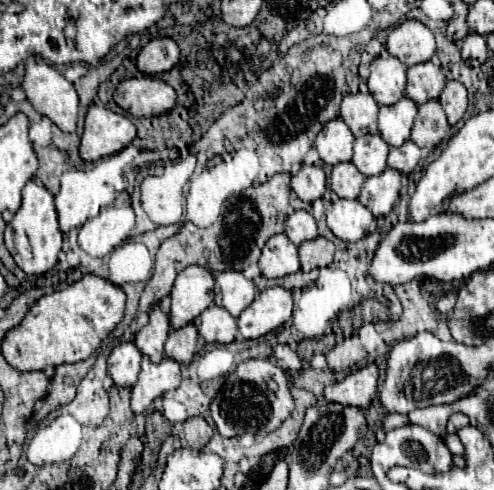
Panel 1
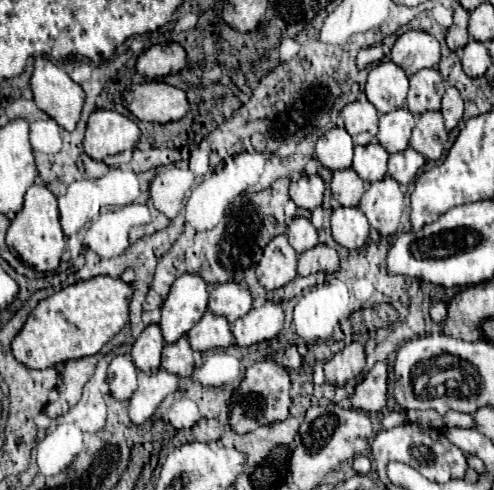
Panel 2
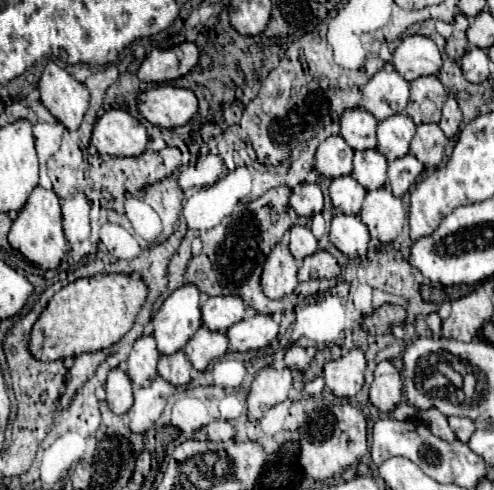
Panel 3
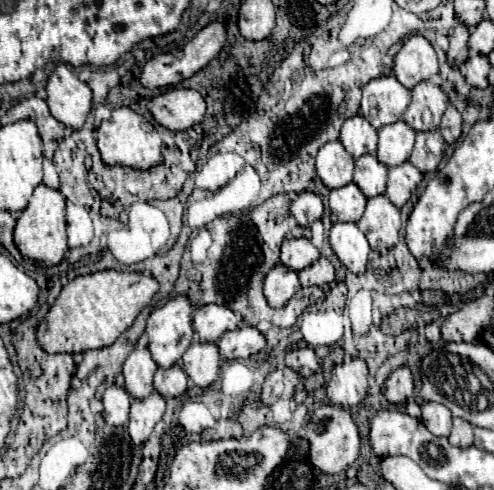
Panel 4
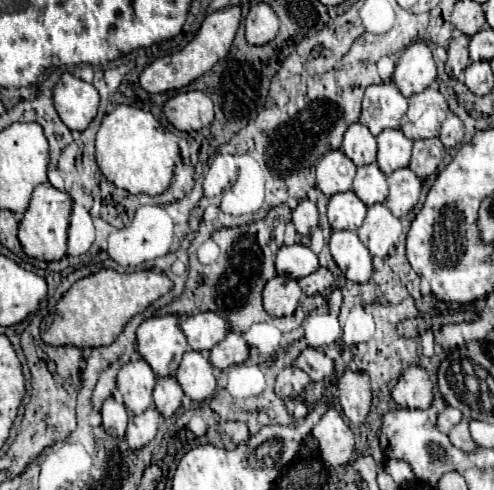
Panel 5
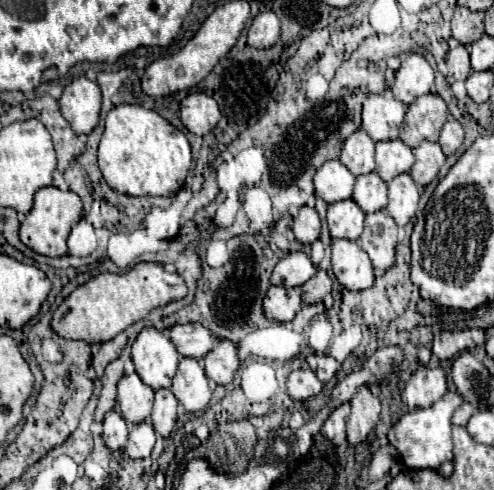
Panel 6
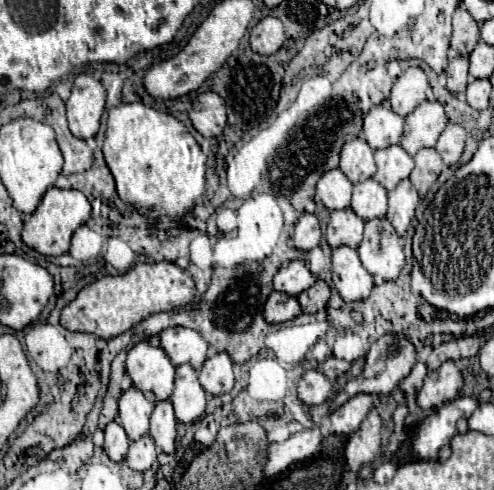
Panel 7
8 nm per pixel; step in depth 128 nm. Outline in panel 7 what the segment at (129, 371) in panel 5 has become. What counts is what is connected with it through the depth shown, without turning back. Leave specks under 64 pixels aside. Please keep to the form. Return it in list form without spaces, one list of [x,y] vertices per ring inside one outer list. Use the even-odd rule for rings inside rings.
[[[130,386],[120,396],[120,420],[130,440],[138,440],[148,434],[148,420],[154,410],[154,404],[136,388]]]

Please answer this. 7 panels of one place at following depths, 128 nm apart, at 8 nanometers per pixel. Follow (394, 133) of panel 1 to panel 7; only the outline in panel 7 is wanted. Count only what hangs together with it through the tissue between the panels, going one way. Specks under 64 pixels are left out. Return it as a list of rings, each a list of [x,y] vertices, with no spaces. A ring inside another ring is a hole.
[[[398,144],[376,150],[374,156],[376,156],[376,164],[378,164],[378,172],[374,174],[374,178],[386,190],[392,190],[400,180],[408,178],[408,174],[414,168],[414,158]]]

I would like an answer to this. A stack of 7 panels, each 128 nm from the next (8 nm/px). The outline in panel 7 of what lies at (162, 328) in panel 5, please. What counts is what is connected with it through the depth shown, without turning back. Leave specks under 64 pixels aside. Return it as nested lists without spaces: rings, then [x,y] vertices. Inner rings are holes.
[[[142,340],[128,350],[126,372],[138,390],[152,402],[166,400],[174,388],[174,364],[168,354],[150,340]]]

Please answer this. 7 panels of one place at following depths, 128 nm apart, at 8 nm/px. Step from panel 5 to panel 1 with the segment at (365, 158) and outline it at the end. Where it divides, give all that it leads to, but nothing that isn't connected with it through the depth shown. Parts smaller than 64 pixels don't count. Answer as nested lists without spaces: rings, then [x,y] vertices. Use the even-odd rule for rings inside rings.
[[[370,92],[348,94],[342,100],[340,116],[350,126],[354,136],[360,136],[366,132],[370,132],[370,134],[378,132],[376,114],[378,114],[378,104]]]

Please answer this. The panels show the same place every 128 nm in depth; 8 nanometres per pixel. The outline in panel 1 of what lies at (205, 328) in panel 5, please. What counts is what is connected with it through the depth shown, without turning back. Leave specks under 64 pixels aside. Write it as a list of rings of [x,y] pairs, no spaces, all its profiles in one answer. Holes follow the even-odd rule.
[[[228,270],[220,272],[214,286],[214,302],[226,308],[234,318],[254,300],[256,286],[242,272]]]

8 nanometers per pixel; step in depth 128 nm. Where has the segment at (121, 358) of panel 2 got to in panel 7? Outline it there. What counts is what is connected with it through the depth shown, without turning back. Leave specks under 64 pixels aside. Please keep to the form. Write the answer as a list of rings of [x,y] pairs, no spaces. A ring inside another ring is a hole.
[[[110,422],[104,428],[104,432],[106,432],[106,438],[104,438],[104,450],[106,450],[106,454],[110,456],[110,460],[122,462],[126,458],[128,446],[130,446],[130,440],[128,440],[124,428],[118,422]]]

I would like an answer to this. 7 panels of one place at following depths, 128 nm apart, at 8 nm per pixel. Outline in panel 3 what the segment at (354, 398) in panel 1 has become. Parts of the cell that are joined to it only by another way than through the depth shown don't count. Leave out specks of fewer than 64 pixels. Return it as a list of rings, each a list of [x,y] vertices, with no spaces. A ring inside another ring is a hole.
[[[380,362],[374,370],[374,382],[370,386],[370,402],[380,412],[390,412],[396,408],[402,396],[402,382],[398,370],[392,362]]]

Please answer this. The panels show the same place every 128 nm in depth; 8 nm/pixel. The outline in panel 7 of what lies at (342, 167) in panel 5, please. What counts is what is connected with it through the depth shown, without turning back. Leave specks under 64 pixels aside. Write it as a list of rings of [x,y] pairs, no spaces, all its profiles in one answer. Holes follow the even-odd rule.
[[[340,168],[324,172],[324,176],[316,184],[316,198],[328,210],[340,210],[350,206],[352,196],[352,182],[340,172]]]

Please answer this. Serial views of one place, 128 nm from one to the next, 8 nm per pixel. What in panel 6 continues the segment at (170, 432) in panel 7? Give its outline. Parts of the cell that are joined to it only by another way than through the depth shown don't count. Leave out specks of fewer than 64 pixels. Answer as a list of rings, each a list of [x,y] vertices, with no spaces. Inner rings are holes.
[[[168,388],[156,390],[154,408],[152,408],[152,426],[160,436],[170,436],[176,424],[176,408],[178,400]]]

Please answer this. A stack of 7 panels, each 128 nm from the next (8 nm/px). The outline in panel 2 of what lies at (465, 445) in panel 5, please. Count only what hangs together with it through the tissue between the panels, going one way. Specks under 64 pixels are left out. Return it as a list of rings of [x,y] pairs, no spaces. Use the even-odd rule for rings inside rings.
[[[446,412],[444,414],[444,422],[446,426],[460,426],[460,428],[472,428],[474,426],[474,420],[470,414],[464,414],[464,412]]]

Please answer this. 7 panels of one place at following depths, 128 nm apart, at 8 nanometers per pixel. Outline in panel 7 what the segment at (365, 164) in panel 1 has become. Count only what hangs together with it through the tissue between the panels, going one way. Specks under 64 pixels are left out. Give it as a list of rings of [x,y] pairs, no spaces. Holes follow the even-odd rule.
[[[374,178],[354,184],[352,210],[362,218],[382,218],[386,216],[386,190]]]

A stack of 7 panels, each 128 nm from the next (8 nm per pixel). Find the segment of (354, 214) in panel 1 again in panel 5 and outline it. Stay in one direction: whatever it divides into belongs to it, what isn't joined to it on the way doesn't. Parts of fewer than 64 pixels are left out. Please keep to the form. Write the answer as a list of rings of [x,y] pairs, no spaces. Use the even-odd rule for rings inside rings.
[[[332,230],[330,252],[344,272],[344,276],[352,282],[368,282],[372,276],[372,254],[362,244],[354,230]]]

